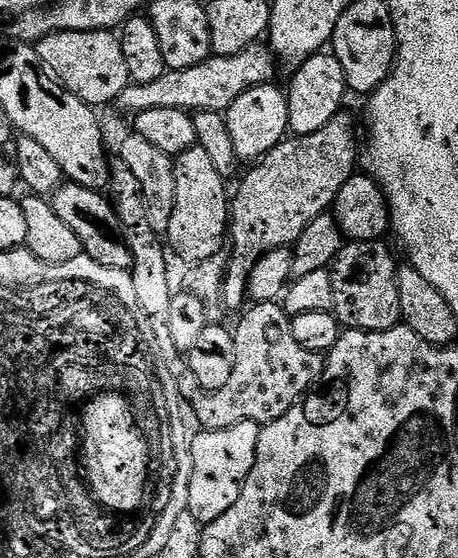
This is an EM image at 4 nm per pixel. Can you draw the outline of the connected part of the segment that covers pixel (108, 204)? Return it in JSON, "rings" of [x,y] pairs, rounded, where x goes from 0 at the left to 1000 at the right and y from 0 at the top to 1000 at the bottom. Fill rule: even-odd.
{"rings":[[[148,326],[118,342],[109,364],[122,387],[129,387],[131,394],[148,403],[157,423],[166,423],[166,430],[179,441],[179,453],[192,457],[201,466],[210,466],[210,473],[227,473],[227,480],[286,482],[284,446],[266,421],[247,364],[225,346]]]}

